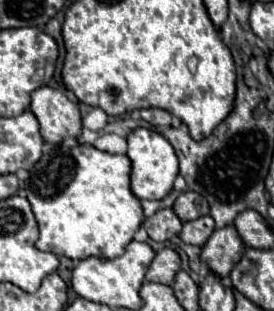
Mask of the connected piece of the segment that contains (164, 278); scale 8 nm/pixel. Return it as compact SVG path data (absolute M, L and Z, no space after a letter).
M163 248L161 252L155 254L153 262L147 268L145 274L145 282L159 282L165 286L173 284L175 274L181 270L181 258L175 250L171 248Z

